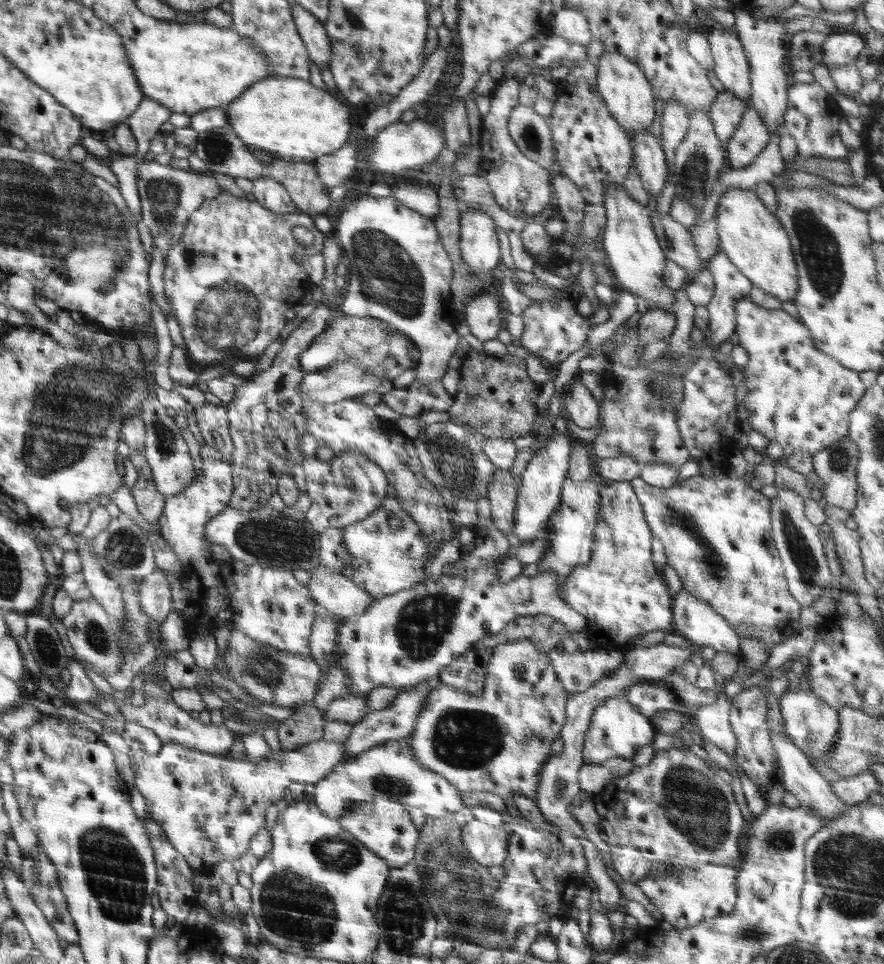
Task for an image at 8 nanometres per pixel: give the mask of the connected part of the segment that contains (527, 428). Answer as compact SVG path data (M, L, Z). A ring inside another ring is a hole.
M471 346L468 352L462 353L457 393L447 410L451 421L457 425L469 424L476 429L474 435L484 439L493 437L516 441L533 433L533 422L538 416L536 400L542 386L528 375L526 360L508 352L504 358L483 355Z

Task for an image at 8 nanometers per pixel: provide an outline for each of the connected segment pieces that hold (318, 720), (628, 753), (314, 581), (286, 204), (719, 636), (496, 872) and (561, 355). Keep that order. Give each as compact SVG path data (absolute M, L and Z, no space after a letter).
M313 701L297 706L295 711L280 722L275 738L285 751L323 738L326 722Z
M623 692L620 696L607 698L596 707L583 738L582 758L588 764L602 764L612 758L633 758L645 744L653 742L655 734L650 718L640 714Z
M314 567L309 570L310 596L328 612L341 620L362 614L376 600L364 589L354 585L350 577L334 572L328 567Z
M261 176L252 181L252 193L258 204L266 210L278 214L299 212L290 198L289 192L276 180L269 176Z
M682 589L673 599L674 626L677 633L697 646L710 646L717 653L741 654L739 636L727 620L705 600Z
M474 819L462 827L461 838L472 859L488 867L497 881L506 877L506 870L501 866L508 849L507 833L503 827L494 827Z
M566 298L558 300L532 300L531 304L522 312L524 333L517 344L536 355L540 360L550 364L561 364L568 356L576 353L586 345L588 333L594 326L589 326L588 319L578 313L577 306Z

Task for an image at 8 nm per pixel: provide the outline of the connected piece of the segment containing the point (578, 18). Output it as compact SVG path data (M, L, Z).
M570 7L561 8L554 15L552 32L578 44L588 44L592 39L587 18L579 10Z

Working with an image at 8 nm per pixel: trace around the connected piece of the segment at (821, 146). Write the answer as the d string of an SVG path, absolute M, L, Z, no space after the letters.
M794 83L787 90L788 109L783 116L783 130L794 138L797 146L797 154L802 158L809 156L821 156L828 159L848 160L848 148L838 132L840 117L844 112L834 100L833 95L828 94L822 85L813 83Z

